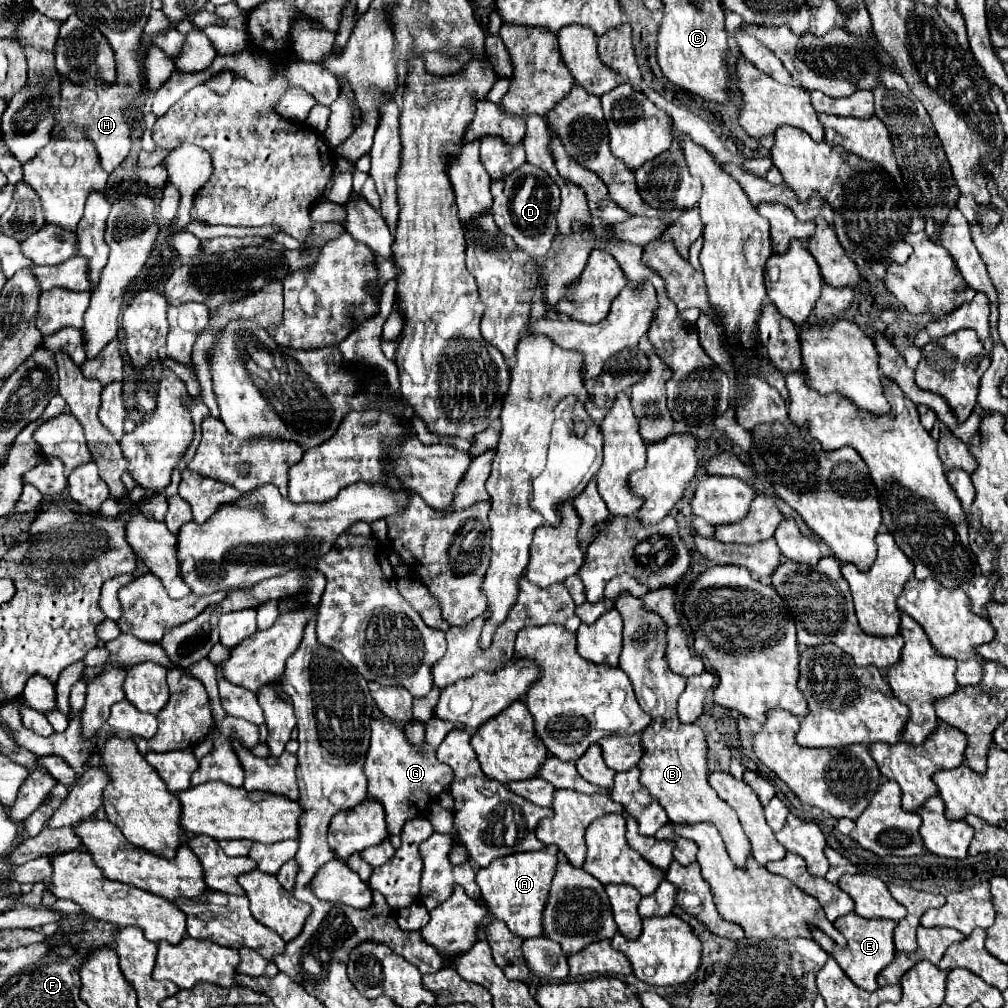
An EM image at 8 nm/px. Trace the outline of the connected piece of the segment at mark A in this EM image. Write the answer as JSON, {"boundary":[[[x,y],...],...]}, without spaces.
{"boundary":[[[548,845],[540,851],[524,851],[512,853],[492,861],[492,865],[476,871],[476,883],[482,891],[482,899],[486,901],[488,909],[494,913],[496,919],[506,921],[512,933],[518,937],[540,937],[540,917],[548,899],[550,883],[556,873],[556,845]]]}

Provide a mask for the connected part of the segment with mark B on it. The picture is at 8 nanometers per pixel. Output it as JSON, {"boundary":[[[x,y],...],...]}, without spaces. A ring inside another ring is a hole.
{"boundary":[[[621,593],[616,597],[615,608],[624,619],[624,649],[620,667],[630,677],[640,707],[652,715],[652,723],[640,733],[640,743],[644,747],[644,753],[638,761],[638,769],[642,771],[640,783],[648,789],[652,797],[656,797],[656,801],[664,807],[672,823],[686,825],[694,825],[700,821],[714,823],[720,829],[720,835],[724,837],[724,845],[732,861],[744,867],[746,857],[750,855],[748,839],[744,837],[740,821],[736,813],[732,813],[732,807],[720,801],[716,791],[708,785],[706,735],[700,727],[682,725],[678,721],[676,703],[680,693],[684,691],[686,679],[674,675],[668,669],[668,663],[664,661],[666,625],[656,613],[644,611],[642,601],[638,597],[632,597],[630,593]],[[646,691],[654,695],[650,697],[650,701],[646,697]]]}

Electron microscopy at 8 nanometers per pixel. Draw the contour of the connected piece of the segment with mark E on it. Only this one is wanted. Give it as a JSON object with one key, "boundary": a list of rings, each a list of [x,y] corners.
{"boundary":[[[848,913],[840,919],[834,921],[834,927],[844,935],[846,945],[840,947],[836,945],[824,931],[812,927],[812,939],[828,953],[836,959],[836,963],[840,965],[840,969],[850,977],[850,981],[866,991],[876,991],[878,983],[876,983],[876,975],[892,961],[892,957],[896,955],[896,949],[892,945],[892,929],[896,927],[896,921],[890,919],[864,919],[856,913]]]}

